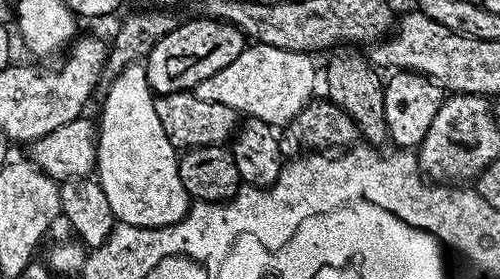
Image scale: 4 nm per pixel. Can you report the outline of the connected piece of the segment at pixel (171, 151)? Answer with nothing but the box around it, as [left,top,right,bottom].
[95,61,191,227]

